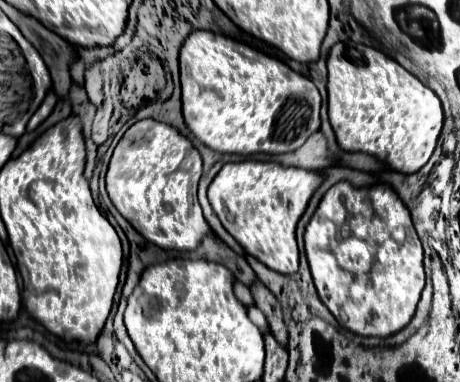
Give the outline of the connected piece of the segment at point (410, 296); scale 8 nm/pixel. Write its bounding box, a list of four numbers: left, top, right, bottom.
[304,181,424,337]

